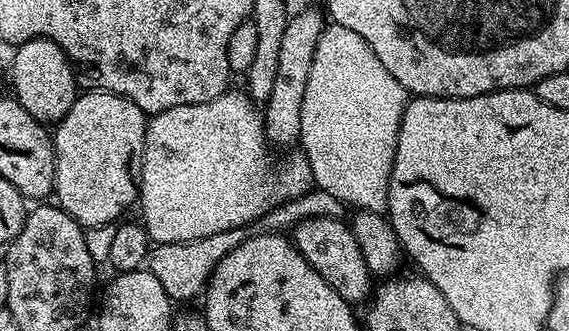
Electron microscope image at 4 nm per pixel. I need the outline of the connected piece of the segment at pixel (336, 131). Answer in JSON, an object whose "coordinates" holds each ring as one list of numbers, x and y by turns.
{"coordinates":[[336,23,326,24,324,31,319,35,319,43,315,47,315,59,311,63,311,75,307,79,307,91,305,92,308,120,303,125,303,141,306,141,303,156,309,161,316,188,329,192,330,195,337,198,338,202,345,204,346,201,347,204,354,205,352,207,354,210,366,209,372,213,384,214,389,207,389,176,397,146,399,123,406,104,407,94,404,87,397,82,395,75,391,75,391,71,387,71,387,67,383,67,383,63,379,63,379,55,375,55,375,51,371,51,371,47,367,47,367,43,363,39,359,39,359,35,355,35,355,31,347,31,347,27]]}

